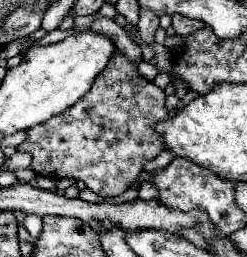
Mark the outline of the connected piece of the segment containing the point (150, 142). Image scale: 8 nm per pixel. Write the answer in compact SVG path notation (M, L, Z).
M117 49L111 55L107 67L95 77L93 87L87 91L85 97L81 97L71 109L51 117L51 121L45 121L43 125L31 127L27 131L27 139L17 147L17 151L29 153L33 157L30 168L43 177L49 179L79 179L83 181L93 193L101 197L117 197L129 185L139 177L143 171L143 163L157 157L163 151L163 141L159 135L151 129L157 121L165 121L169 117L169 111L165 109L165 93L155 83L143 79L137 73L135 61L121 55Z

